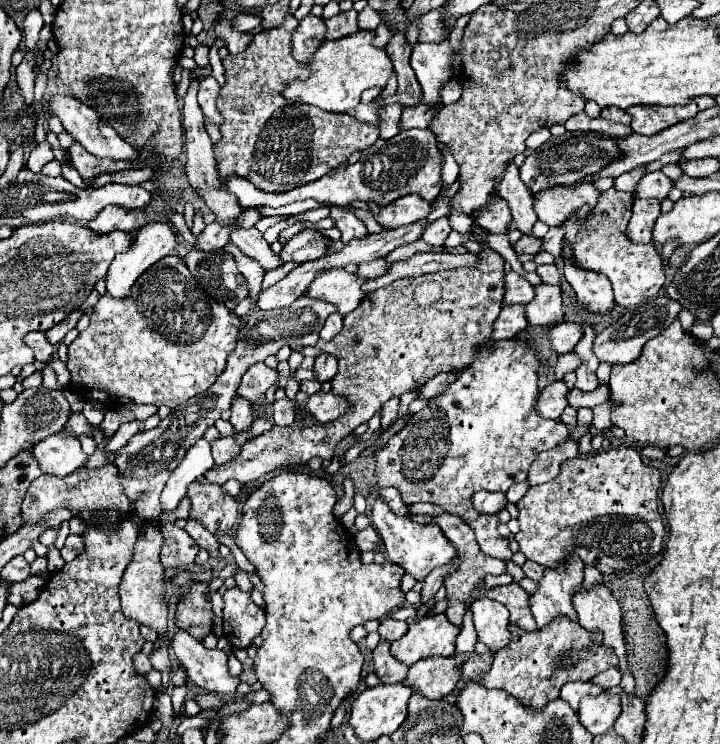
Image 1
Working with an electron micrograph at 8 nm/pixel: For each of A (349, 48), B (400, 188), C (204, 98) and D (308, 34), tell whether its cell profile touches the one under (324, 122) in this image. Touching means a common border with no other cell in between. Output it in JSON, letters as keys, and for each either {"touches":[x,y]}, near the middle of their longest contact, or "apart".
{"A":{"touches":[306,102]},"B":{"touches":[272,191]},"C":{"touches":[217,108]},"D":{"touches":[290,47]}}

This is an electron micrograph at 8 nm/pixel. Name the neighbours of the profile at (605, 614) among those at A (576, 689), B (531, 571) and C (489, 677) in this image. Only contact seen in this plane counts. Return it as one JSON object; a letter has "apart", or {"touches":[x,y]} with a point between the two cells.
{"A":"apart","B":"apart","C":{"touches":[601,641]}}

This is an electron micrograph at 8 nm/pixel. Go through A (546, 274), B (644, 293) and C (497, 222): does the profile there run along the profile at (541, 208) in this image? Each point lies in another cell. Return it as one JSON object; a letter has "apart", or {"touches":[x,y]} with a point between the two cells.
{"A":"apart","B":{"touches":[580,209]},"C":"apart"}

